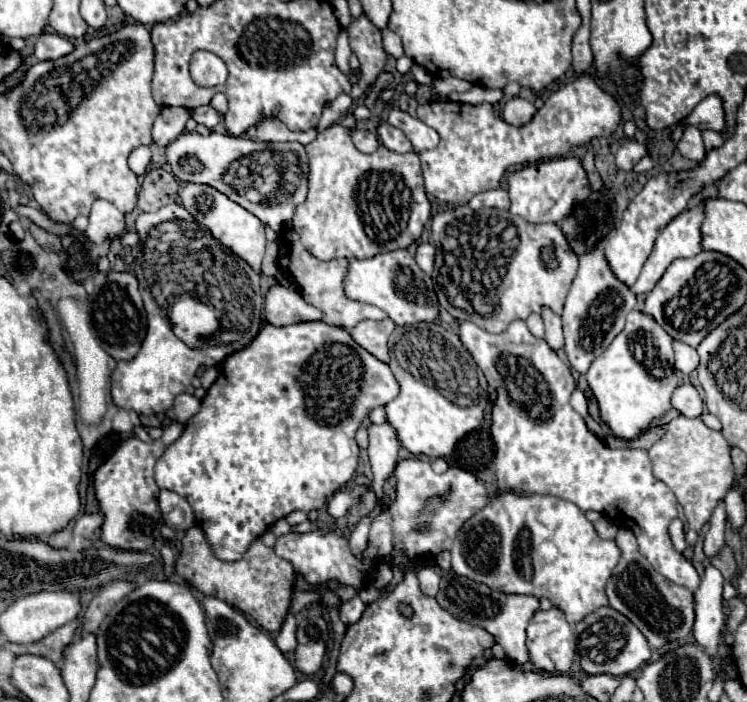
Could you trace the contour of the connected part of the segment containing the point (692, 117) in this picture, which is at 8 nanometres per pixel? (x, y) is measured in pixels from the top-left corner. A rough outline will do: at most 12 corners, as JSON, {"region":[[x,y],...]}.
{"region":[[706,97],[670,133],[678,143],[688,125],[700,131],[724,129],[720,97]]}

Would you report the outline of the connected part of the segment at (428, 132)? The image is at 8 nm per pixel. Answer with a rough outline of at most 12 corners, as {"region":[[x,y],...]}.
{"region":[[400,111],[386,121],[410,139],[416,153],[434,149],[440,135],[420,119]]}

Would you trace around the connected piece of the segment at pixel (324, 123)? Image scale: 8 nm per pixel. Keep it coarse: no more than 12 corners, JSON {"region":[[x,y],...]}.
{"region":[[340,95],[324,109],[319,133],[344,117],[352,107],[348,95]]}

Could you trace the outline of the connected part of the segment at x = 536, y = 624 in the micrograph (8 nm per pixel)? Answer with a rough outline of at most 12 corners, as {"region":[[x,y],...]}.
{"region":[[556,607],[528,625],[536,669],[566,673],[576,635]]}

